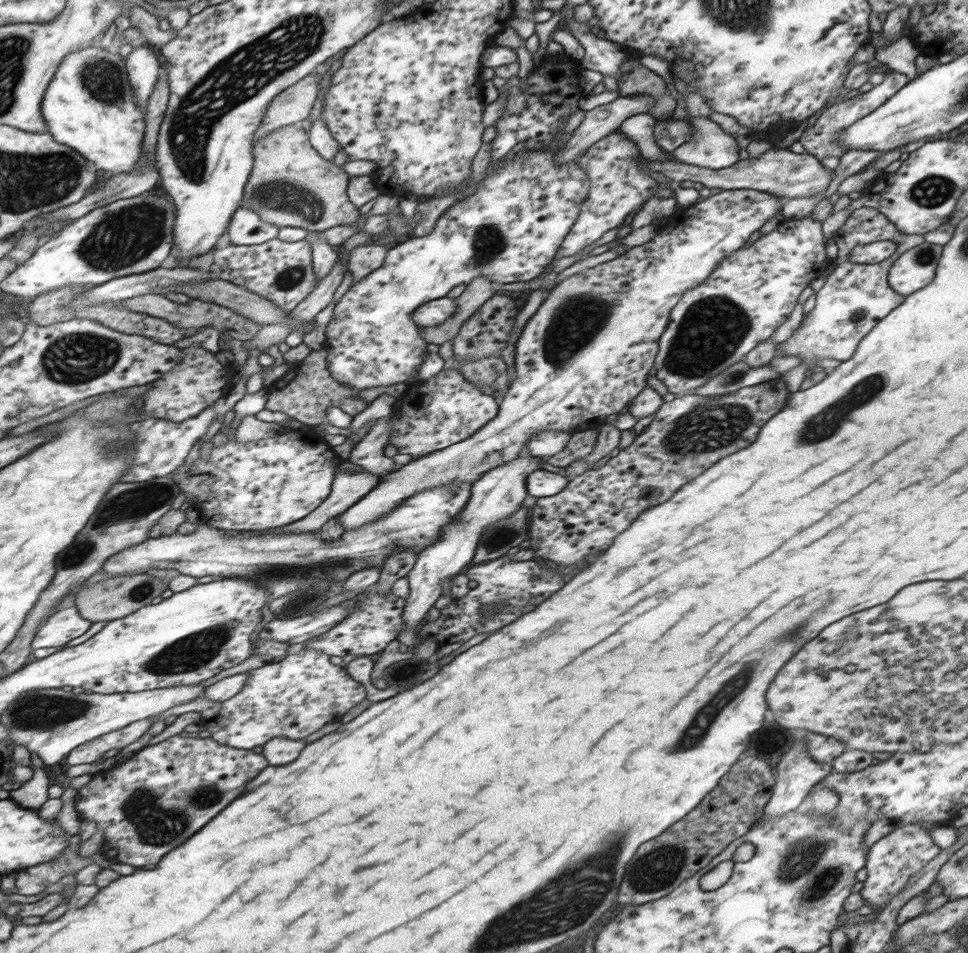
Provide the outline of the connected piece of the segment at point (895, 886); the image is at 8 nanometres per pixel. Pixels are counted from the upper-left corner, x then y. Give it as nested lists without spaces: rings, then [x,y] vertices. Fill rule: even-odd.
[[[917,823],[901,825],[900,828],[894,829],[888,835],[874,843],[869,849],[866,858],[865,868],[868,879],[864,882],[864,888],[860,892],[861,896],[867,901],[867,909],[872,904],[878,906],[878,911],[882,911],[881,907],[886,903],[890,903],[896,897],[896,894],[906,886],[908,880],[926,866],[930,860],[934,859],[938,853],[940,853],[940,847],[932,840],[930,830],[926,830],[926,828],[921,827]]]

